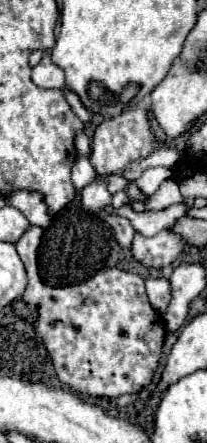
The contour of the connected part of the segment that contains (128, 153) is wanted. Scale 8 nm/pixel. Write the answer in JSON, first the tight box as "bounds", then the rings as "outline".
{"bounds":[89,107,169,175],"outline":[[[135,107],[135,109],[127,109],[119,117],[107,119],[107,121],[103,121],[103,123],[99,123],[95,127],[89,161],[91,161],[91,165],[95,167],[95,171],[99,175],[109,175],[109,173],[123,175],[123,171],[125,171],[125,167],[129,163],[141,161],[141,159],[149,157],[153,151],[165,149],[165,147],[169,147],[169,145],[155,139],[155,135],[151,133],[149,113],[145,109],[141,109],[141,107]]]}

